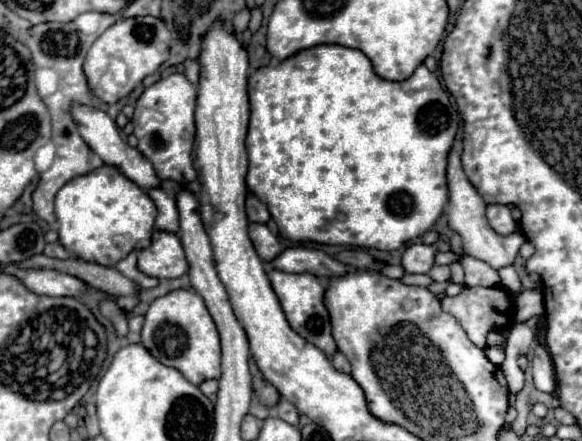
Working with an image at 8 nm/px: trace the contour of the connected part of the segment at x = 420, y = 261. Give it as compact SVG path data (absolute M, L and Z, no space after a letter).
M439 243L433 245L409 245L403 253L403 269L407 273L429 273L429 269L435 265L435 253L439 249Z

